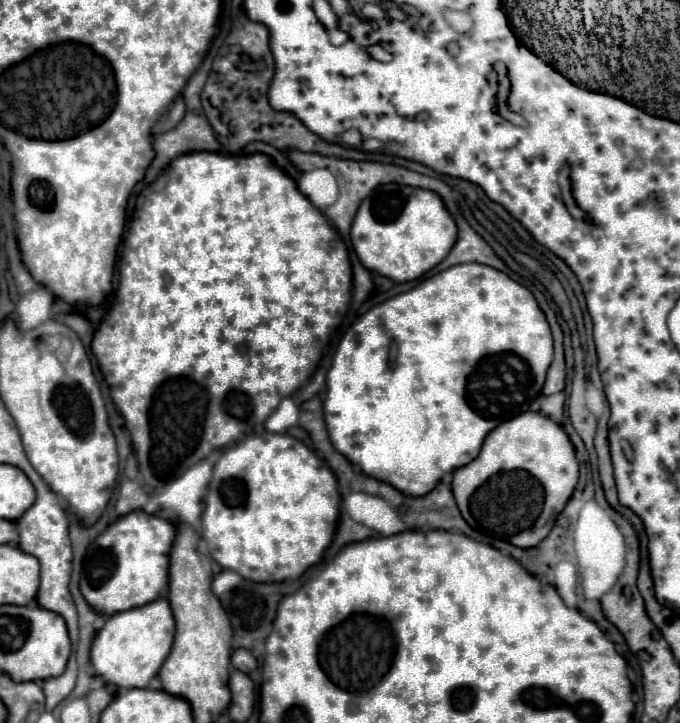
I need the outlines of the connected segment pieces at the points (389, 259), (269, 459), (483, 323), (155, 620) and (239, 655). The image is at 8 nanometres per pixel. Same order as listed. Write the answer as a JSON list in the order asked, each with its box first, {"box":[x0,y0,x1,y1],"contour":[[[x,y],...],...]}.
[{"box":[351,185,457,283],"contour":[[[381,185],[361,205],[351,225],[351,243],[365,269],[407,283],[439,265],[457,239],[457,227],[441,197],[407,185]]]},{"box":[201,433,341,583],"contour":[[[283,433],[255,435],[227,449],[215,463],[201,515],[203,539],[219,567],[231,569],[243,579],[257,583],[297,579],[305,569],[321,559],[331,543],[341,507],[339,503],[341,497],[333,471],[311,449]]]},{"box":[323,263,553,497],"contour":[[[465,263],[465,265],[449,267],[449,269],[425,279],[415,289],[375,305],[353,325],[353,341],[357,343],[357,357],[355,357],[357,361],[353,361],[353,355],[351,355],[351,357],[347,357],[345,365],[331,365],[331,369],[327,373],[327,397],[323,403],[323,413],[325,413],[329,439],[331,439],[333,447],[341,455],[345,455],[351,463],[359,465],[365,475],[369,475],[377,481],[389,483],[395,489],[399,489],[401,493],[413,495],[413,497],[421,497],[421,495],[429,493],[441,481],[441,477],[445,473],[451,473],[457,467],[473,461],[481,449],[485,435],[491,429],[495,429],[497,425],[501,425],[507,419],[513,419],[513,417],[525,413],[529,409],[529,405],[533,403],[533,399],[537,399],[541,395],[543,379],[545,379],[545,373],[553,359],[553,337],[551,337],[549,325],[545,321],[545,315],[537,307],[531,291],[525,289],[523,285],[515,283],[513,279],[509,279],[505,273],[501,273],[489,265],[481,265],[481,263]]]},{"box":[91,599,175,689],"contour":[[[157,599],[143,607],[109,617],[91,645],[91,665],[95,675],[107,685],[115,685],[119,689],[145,689],[169,655],[173,645],[173,625],[175,621],[167,599]]]},{"box":[231,649,257,673],"contour":[[[235,649],[231,655],[231,665],[243,673],[251,673],[257,667],[257,659],[247,649]]]}]

